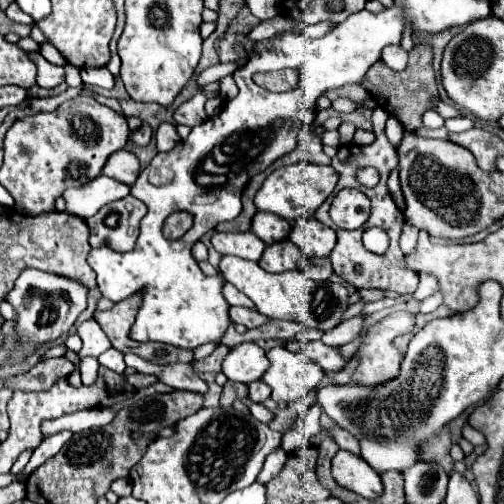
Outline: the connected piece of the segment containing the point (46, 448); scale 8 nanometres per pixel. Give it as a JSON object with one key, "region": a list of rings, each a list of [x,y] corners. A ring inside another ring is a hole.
{"region":[[[63,431],[63,433],[57,433],[57,435],[47,437],[47,439],[33,451],[33,455],[31,455],[31,459],[29,459],[23,475],[30,475],[31,471],[35,471],[41,463],[45,463],[47,459],[51,459],[51,457],[65,445],[65,441],[67,441],[69,437],[71,437],[69,431]]]}

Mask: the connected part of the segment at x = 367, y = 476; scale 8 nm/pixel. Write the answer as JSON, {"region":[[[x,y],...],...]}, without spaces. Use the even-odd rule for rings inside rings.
{"region":[[[340,449],[333,457],[333,477],[345,489],[367,497],[377,499],[383,493],[383,483],[377,471],[369,467],[359,455]]]}

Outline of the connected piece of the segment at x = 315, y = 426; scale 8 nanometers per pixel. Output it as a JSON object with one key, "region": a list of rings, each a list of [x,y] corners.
{"region":[[[311,403],[307,415],[305,415],[305,433],[309,437],[313,437],[317,431],[319,431],[319,415],[321,415],[321,407],[317,403]]]}

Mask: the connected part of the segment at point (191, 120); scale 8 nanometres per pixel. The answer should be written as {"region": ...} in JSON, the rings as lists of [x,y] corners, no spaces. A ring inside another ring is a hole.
{"region":[[[199,91],[197,95],[193,95],[189,101],[181,103],[175,113],[173,113],[173,119],[177,125],[189,125],[189,127],[195,127],[199,123],[203,123],[207,119],[207,113],[205,113],[205,103],[213,97],[219,97],[219,93],[207,93],[207,91]]]}

